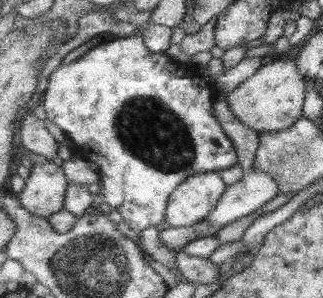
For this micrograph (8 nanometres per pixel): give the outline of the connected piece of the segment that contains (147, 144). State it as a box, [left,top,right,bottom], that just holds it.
[42,25,239,233]

